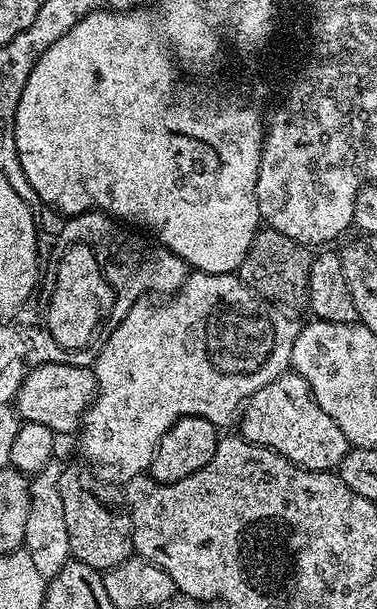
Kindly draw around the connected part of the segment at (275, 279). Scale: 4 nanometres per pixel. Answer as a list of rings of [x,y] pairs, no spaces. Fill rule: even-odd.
[[[262,227],[251,242],[243,258],[239,275],[243,283],[262,300],[286,310],[304,309],[309,302],[309,267],[313,261],[310,249],[296,244],[287,234],[279,234],[273,228]]]

